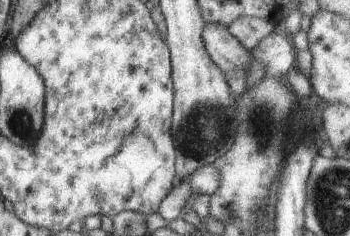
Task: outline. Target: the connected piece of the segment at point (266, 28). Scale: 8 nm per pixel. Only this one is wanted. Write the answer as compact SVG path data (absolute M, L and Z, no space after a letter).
M242 16L235 19L229 26L228 31L250 52L258 45L258 42L274 32L276 23L272 20Z

